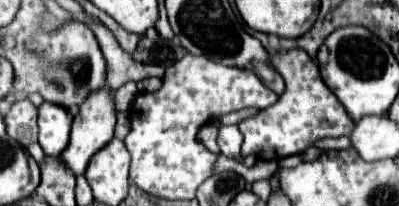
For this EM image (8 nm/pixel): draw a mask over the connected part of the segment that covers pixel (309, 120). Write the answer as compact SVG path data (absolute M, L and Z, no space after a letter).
M304 50L278 52L276 56L270 56L270 62L284 76L286 90L274 106L264 108L256 116L246 118L238 124L244 136L242 156L256 154L256 158L260 160L276 160L300 154L322 138L338 138L352 134L356 124L346 114L344 106L338 104L338 98L324 84L318 64L308 58Z

